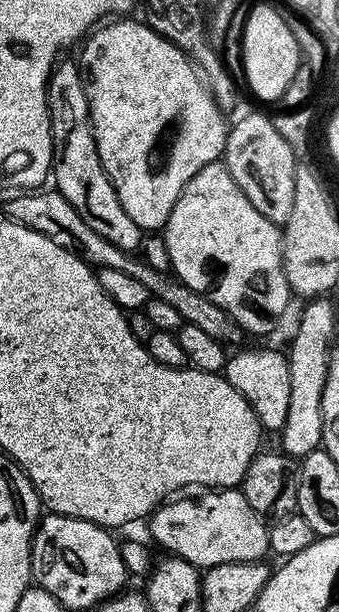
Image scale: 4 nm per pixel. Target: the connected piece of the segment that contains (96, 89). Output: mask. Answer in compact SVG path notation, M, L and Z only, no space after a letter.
M127 16L92 29L82 43L83 55L77 58L77 65L87 91L89 121L97 152L117 192L117 200L121 200L121 208L125 208L140 230L159 232L167 225L185 184L189 184L201 168L222 159L229 122L223 119L226 118L224 111L215 103L206 81L187 55L176 48L171 39L152 30L146 21L138 21Z

